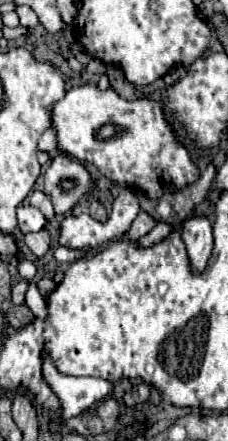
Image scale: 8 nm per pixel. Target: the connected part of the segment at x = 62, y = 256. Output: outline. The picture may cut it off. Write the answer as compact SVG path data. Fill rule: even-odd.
M59 246L59 248L55 248L53 254L55 254L57 262L75 262L75 260L83 258L87 254L87 250L69 250L69 248Z

